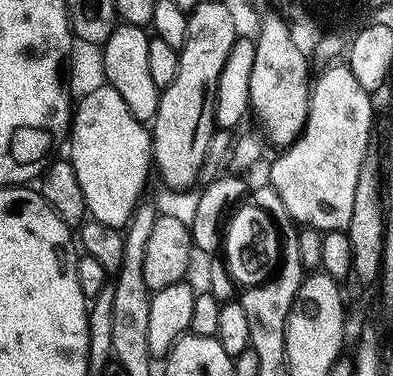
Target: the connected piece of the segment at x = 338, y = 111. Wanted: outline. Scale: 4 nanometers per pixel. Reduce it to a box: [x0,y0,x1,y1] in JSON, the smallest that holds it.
[268,63,375,231]

